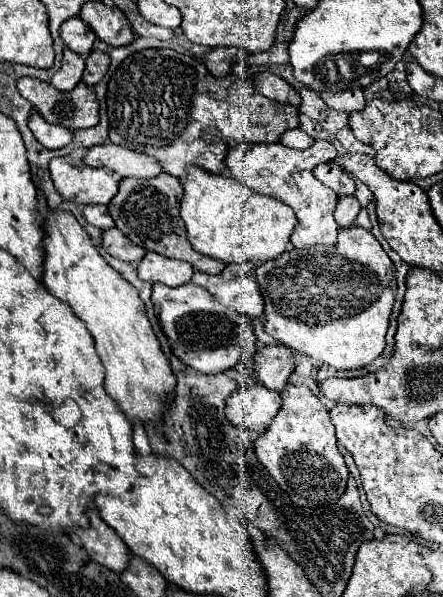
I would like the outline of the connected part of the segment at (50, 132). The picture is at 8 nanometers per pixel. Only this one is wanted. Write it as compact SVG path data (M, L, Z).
M32 112L30 118L30 130L34 132L36 140L46 146L48 150L58 150L64 148L72 142L72 132L66 130L64 126L56 126L56 124L48 124L38 112Z

